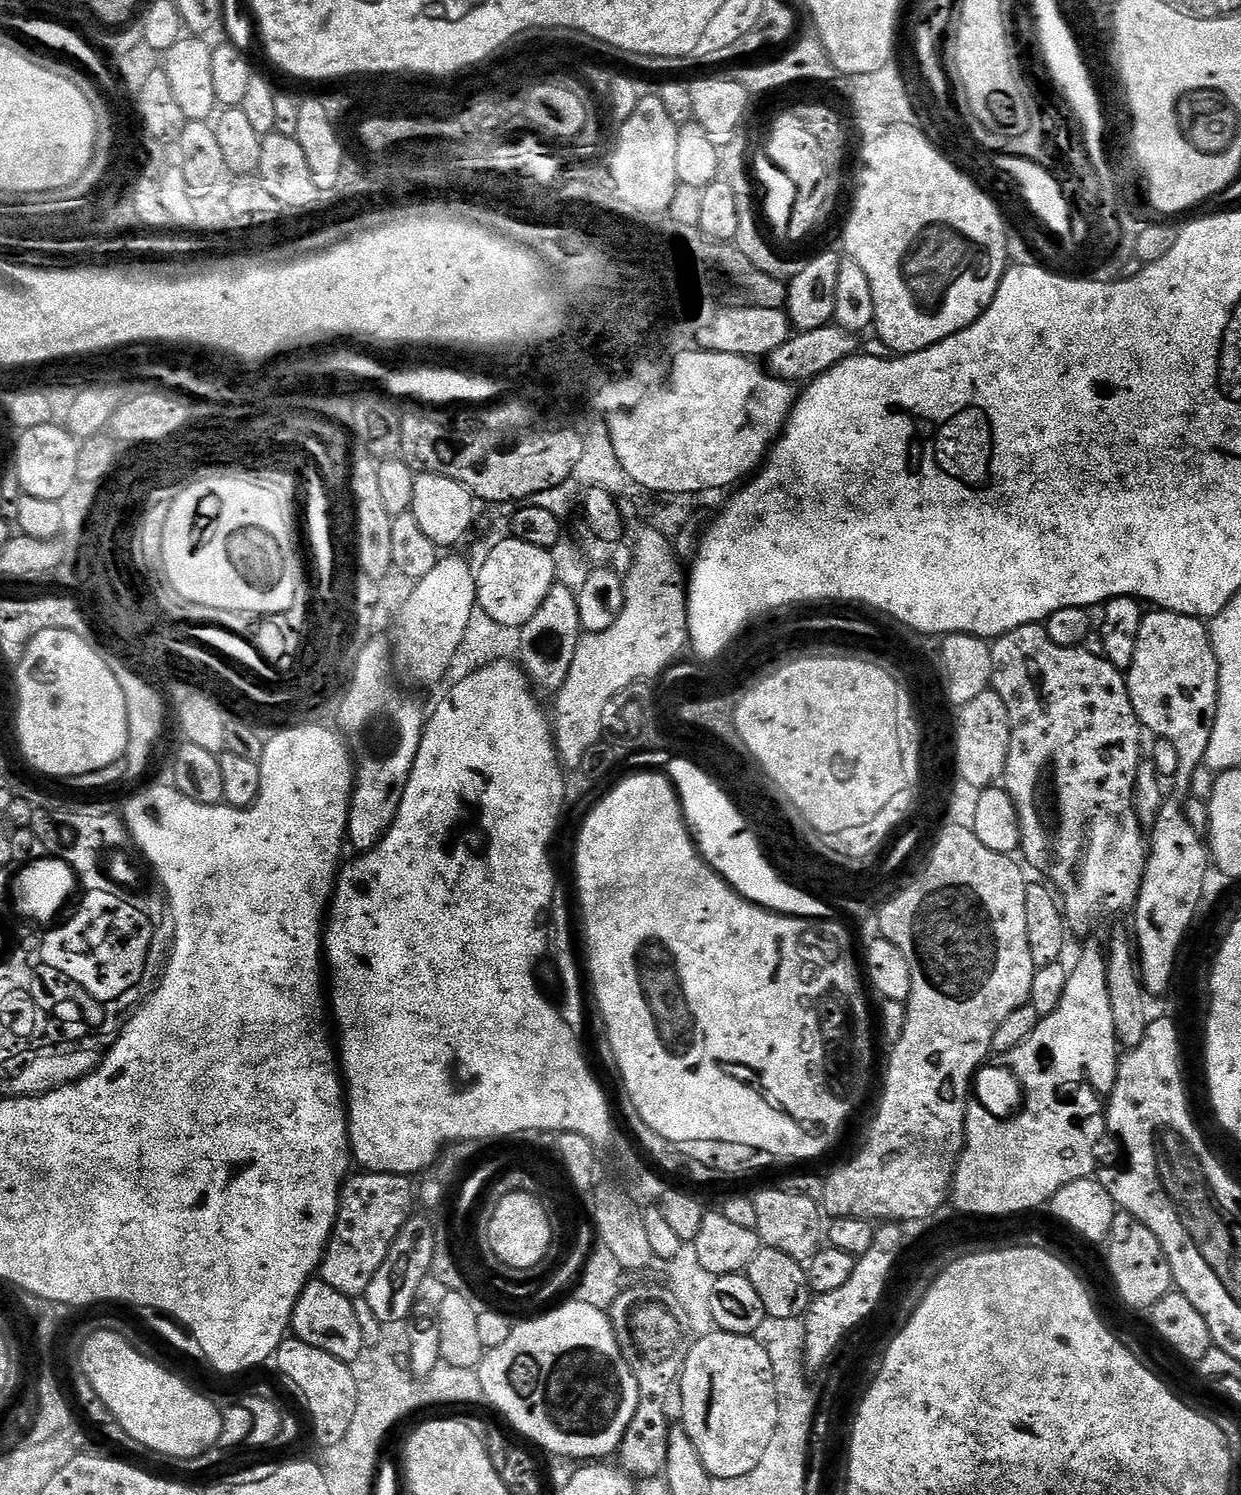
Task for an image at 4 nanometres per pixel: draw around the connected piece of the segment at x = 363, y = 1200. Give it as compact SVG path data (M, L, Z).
M364 1172L345 1179L340 1189L340 1212L336 1229L328 1242L324 1261L318 1269L319 1279L349 1298L363 1297L374 1282L374 1276L390 1254L392 1244L413 1215L414 1184L407 1176L385 1172Z

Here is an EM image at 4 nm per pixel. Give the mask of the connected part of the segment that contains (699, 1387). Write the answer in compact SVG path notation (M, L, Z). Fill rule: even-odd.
M714 1330L709 1336L701 1336L688 1352L688 1357L684 1363L684 1369L680 1372L678 1381L678 1396L680 1392L680 1416L682 1426L686 1430L686 1434L690 1438L702 1460L702 1466L706 1466L709 1476L712 1479L730 1479L739 1478L742 1475L750 1473L754 1466L758 1466L762 1458L762 1454L766 1451L766 1445L770 1443L770 1438L774 1437L774 1430L778 1424L778 1402L775 1401L774 1374L771 1372L770 1356L766 1347L759 1339L752 1336L735 1336L732 1332L722 1332Z

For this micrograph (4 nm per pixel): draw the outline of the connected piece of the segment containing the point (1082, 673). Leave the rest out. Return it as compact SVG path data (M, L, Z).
M1043 623L1027 624L995 637L992 644L992 683L991 691L1002 698L1006 714L1010 714L1010 754L1006 754L1006 766L1002 777L1002 787L1016 807L1016 817L1020 823L1019 851L1024 852L1028 864L1036 872L1041 872L1043 879L1062 897L1064 922L1069 933L1076 936L1088 936L1099 924L1107 922L1111 916L1120 916L1123 912L1131 913L1136 907L1139 890L1146 870L1148 851L1146 836L1140 833L1138 813L1133 807L1136 788L1136 775L1139 772L1142 754L1140 754L1140 732L1142 725L1136 717L1134 706L1130 702L1128 682L1125 673L1115 668L1104 657L1094 657L1080 648L1059 648L1050 642L1047 627Z

